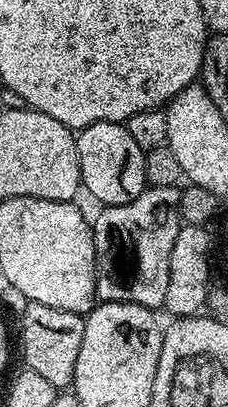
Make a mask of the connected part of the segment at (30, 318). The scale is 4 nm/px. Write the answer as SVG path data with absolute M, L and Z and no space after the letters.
M31 303L19 316L21 323L21 355L25 358L24 366L30 371L40 373L51 385L65 389L73 382L75 360L79 358L79 345L83 345L85 320L67 309L51 309L51 305Z

